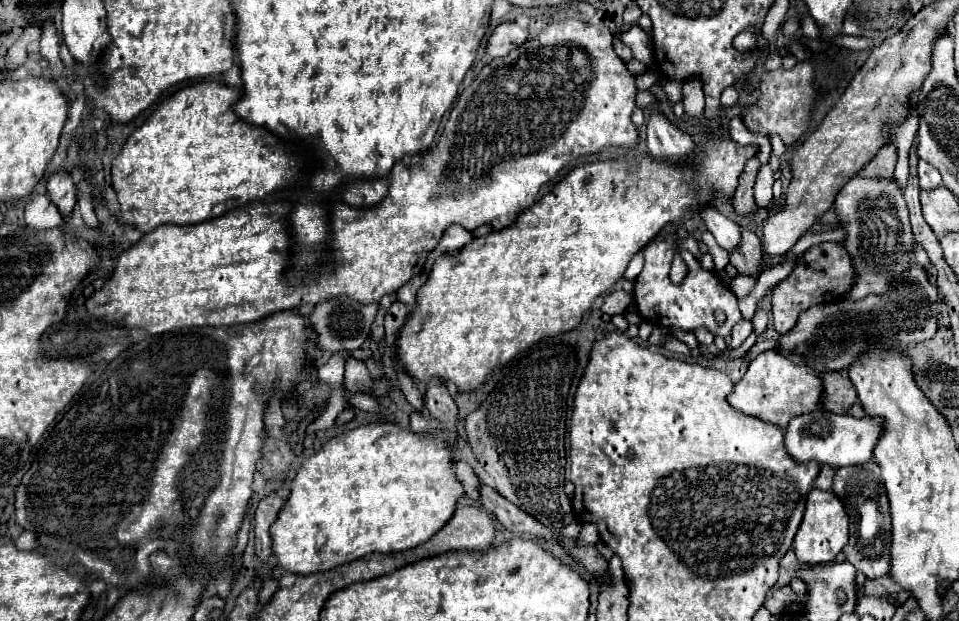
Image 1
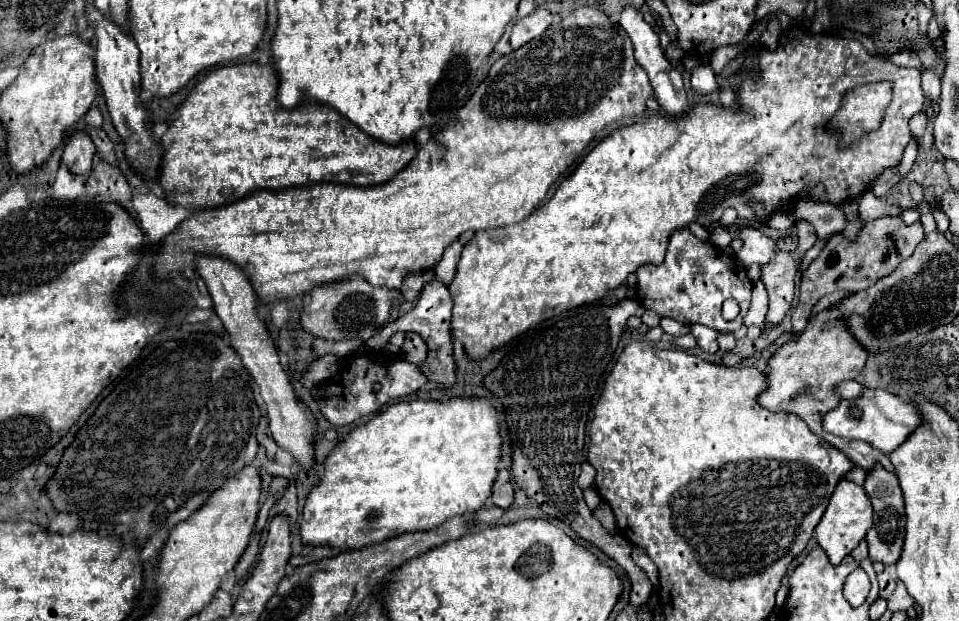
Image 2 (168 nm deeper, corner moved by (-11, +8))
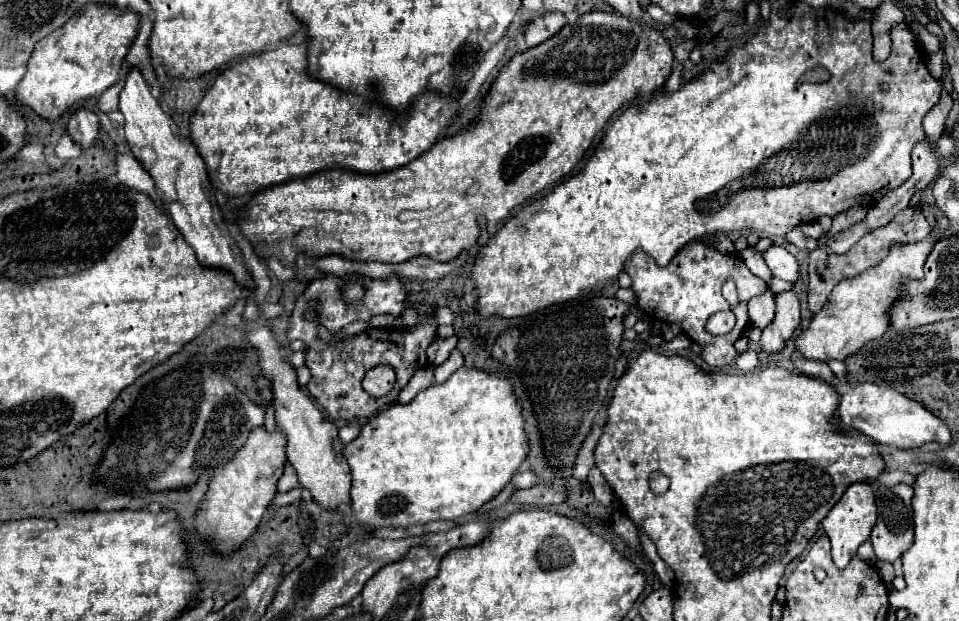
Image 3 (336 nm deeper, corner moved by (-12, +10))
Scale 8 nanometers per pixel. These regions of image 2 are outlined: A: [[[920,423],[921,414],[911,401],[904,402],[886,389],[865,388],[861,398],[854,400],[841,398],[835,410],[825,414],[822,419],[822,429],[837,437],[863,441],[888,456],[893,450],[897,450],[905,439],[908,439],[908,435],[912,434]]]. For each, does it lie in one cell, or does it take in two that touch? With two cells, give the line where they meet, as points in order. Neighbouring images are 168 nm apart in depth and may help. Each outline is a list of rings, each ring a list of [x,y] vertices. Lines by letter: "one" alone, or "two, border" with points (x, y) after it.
A: one

